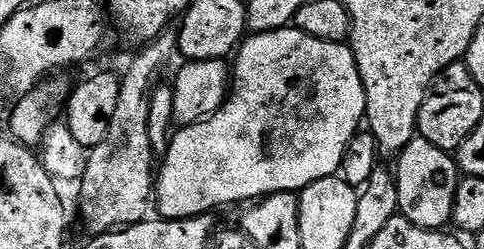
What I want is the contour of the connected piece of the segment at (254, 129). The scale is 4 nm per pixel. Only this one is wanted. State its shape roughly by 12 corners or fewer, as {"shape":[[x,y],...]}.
{"shape":[[251,33],[158,216],[302,191],[366,115],[350,44]]}

